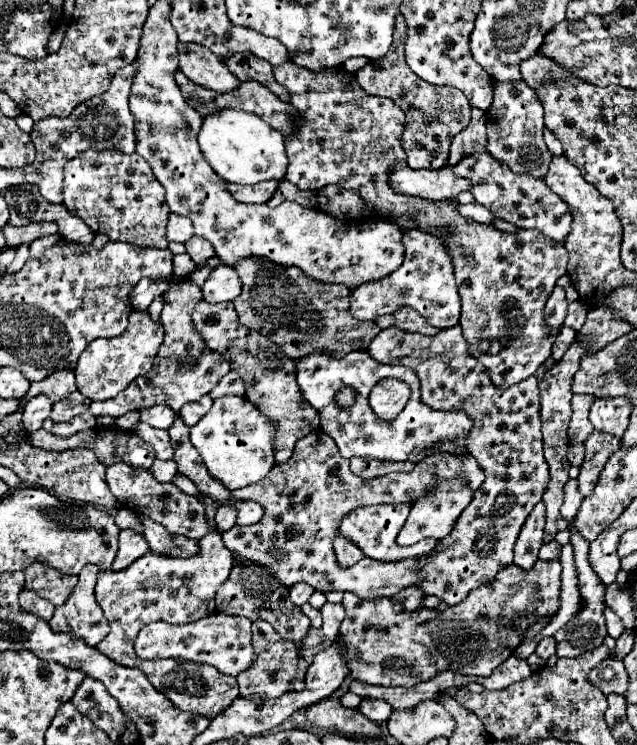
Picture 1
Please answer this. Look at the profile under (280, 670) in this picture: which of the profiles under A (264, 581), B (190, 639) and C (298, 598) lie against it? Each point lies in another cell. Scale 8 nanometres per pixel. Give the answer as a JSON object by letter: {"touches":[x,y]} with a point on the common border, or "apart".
{"A":{"touches":[277,632]},"B":{"touches":[252,648]},"C":"apart"}

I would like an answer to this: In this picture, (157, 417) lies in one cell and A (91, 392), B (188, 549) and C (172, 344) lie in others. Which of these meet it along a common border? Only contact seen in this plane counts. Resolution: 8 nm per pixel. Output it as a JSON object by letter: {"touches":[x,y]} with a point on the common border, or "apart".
{"A":"apart","B":"apart","C":{"touches":[162,404]}}

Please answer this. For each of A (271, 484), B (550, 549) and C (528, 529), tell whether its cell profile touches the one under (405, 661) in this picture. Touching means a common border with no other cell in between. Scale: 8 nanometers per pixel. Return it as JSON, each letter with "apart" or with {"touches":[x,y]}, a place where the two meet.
{"A":{"touches":[481,585]},"B":{"touches":[548,560]},"C":{"touches":[523,568]}}

